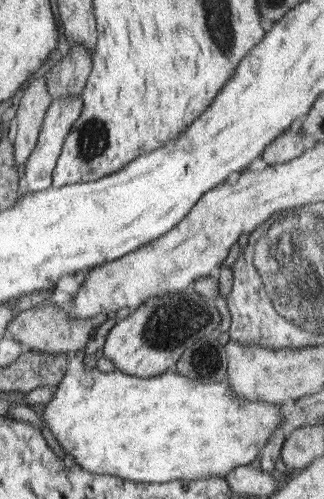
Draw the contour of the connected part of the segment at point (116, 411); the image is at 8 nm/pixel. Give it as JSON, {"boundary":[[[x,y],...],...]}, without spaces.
{"boundary":[[[82,350],[75,353],[76,358],[72,358],[70,364],[68,363],[62,382],[55,386],[57,389],[56,393],[54,393],[54,399],[50,399],[48,403],[35,407],[38,413],[44,417],[45,426],[50,426],[52,434],[66,450],[66,454],[74,455],[74,458],[76,458],[75,464],[80,465],[84,470],[90,470],[101,475],[106,473],[110,476],[118,476],[126,480],[144,483],[168,483],[180,478],[182,480],[196,480],[214,478],[216,476],[225,477],[231,470],[254,462],[261,450],[266,446],[266,443],[273,437],[273,432],[281,424],[282,427],[285,427],[284,410],[287,407],[286,405],[253,401],[248,400],[246,397],[241,397],[233,391],[233,388],[229,385],[229,380],[226,378],[218,382],[198,382],[198,380],[192,380],[192,378],[178,374],[174,369],[150,378],[138,378],[131,374],[124,374],[117,369],[110,373],[102,373],[97,368],[89,369],[82,364],[82,356],[84,356]]]}

